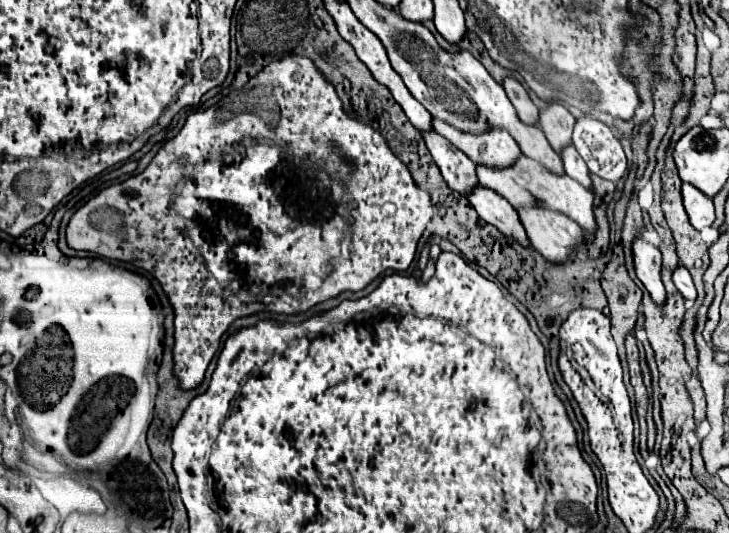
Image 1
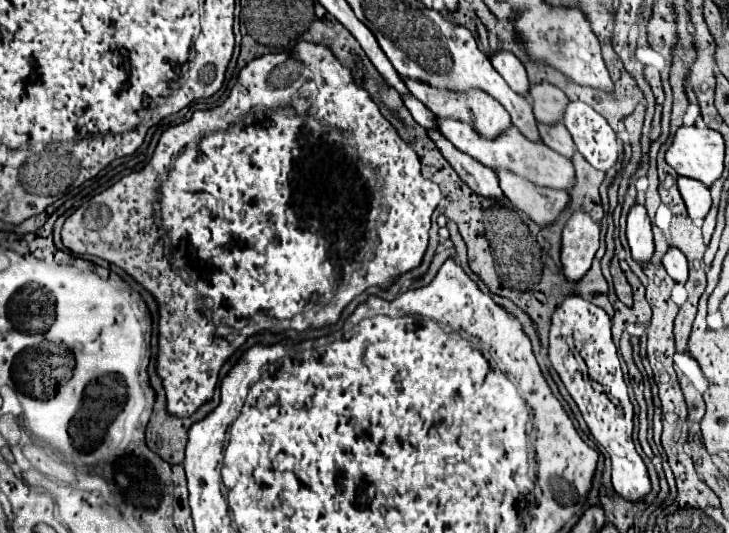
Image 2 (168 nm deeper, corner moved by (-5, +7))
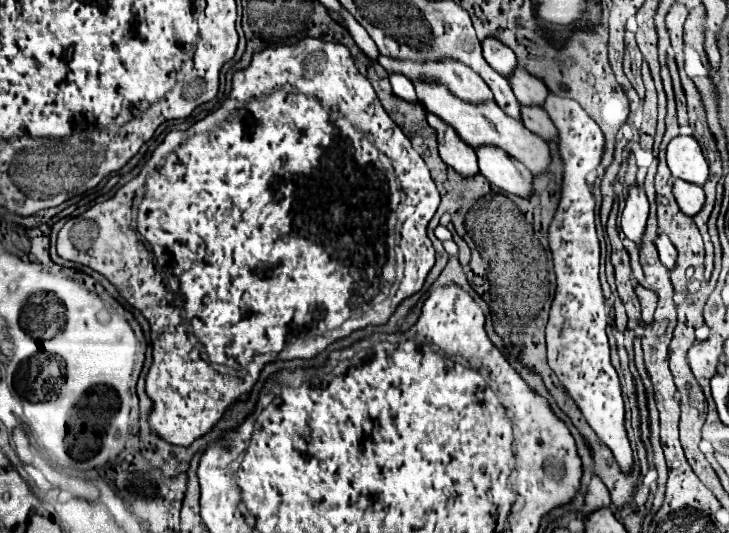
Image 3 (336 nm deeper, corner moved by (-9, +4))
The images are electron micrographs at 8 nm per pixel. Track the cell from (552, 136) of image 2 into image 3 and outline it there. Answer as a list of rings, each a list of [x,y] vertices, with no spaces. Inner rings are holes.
[[[522,106],[522,122],[530,132],[542,136],[546,142],[558,142],[558,128],[540,106]]]

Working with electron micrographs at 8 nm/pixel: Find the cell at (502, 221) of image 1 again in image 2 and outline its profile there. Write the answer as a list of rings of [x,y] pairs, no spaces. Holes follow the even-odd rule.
[[[438,129],[436,133],[428,133],[430,139],[436,143],[436,147],[440,149],[440,153],[444,155],[444,159],[452,165],[452,169],[460,175],[460,179],[478,195],[482,197],[490,197],[494,201],[500,201],[504,197],[500,185],[498,185],[498,177],[492,169],[480,165],[476,159],[460,153]]]

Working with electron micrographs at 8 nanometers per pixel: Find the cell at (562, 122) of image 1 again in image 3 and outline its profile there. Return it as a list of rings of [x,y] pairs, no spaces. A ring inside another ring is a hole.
[[[520,66],[512,74],[510,84],[512,84],[512,90],[514,90],[514,94],[516,94],[516,98],[520,100],[522,106],[544,106],[544,102],[550,94],[550,90],[544,86],[542,80],[528,74]]]

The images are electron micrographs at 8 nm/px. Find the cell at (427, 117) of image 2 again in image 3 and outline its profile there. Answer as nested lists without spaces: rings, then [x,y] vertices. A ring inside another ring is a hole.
[[[400,74],[390,76],[390,84],[392,84],[392,90],[394,90],[396,96],[400,96],[402,100],[408,100],[410,104],[418,104],[418,96],[416,96],[414,84],[408,82],[404,76],[400,76]]]

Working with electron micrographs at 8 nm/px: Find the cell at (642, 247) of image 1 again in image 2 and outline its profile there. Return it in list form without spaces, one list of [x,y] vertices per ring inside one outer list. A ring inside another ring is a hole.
[[[634,203],[626,217],[626,239],[632,251],[634,261],[646,263],[652,257],[654,241],[652,241],[652,225],[646,215],[646,207]]]

